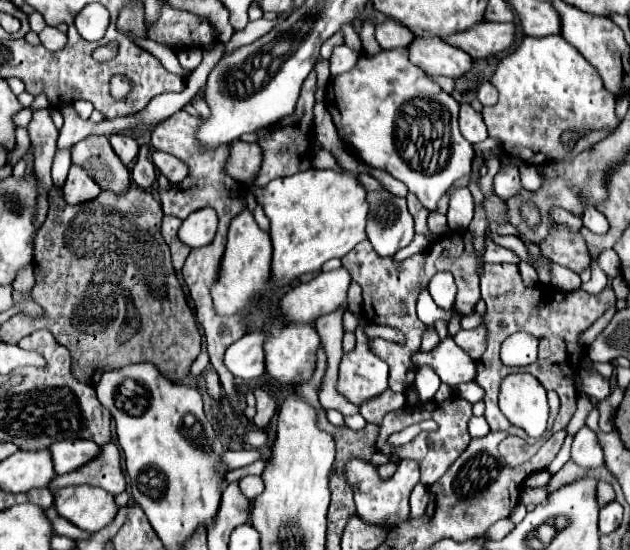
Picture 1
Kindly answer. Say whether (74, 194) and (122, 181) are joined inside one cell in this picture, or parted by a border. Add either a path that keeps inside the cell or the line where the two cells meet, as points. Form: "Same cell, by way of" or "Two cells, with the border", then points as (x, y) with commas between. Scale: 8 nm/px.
Two cells, with the border (72, 164), (80, 166), (80, 169), (85, 169), (87, 171), (88, 177), (91, 177), (92, 181), (95, 181), (96, 185), (99, 185), (102, 191)

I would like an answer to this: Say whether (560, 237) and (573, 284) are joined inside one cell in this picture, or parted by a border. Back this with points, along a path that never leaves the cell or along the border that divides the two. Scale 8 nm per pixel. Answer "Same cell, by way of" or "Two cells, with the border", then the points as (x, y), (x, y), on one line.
Two cells, with the border (550, 263), (560, 264), (561, 266), (570, 268), (571, 270), (573, 270), (573, 272), (579, 274)

